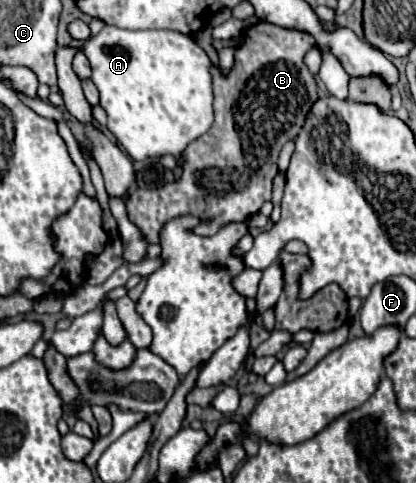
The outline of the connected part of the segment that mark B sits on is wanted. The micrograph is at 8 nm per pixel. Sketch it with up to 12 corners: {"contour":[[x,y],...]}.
{"contour":[[270,22],[210,68],[214,126],[182,176],[124,198],[148,244],[194,214],[212,236],[270,200],[318,100],[316,42]]}

